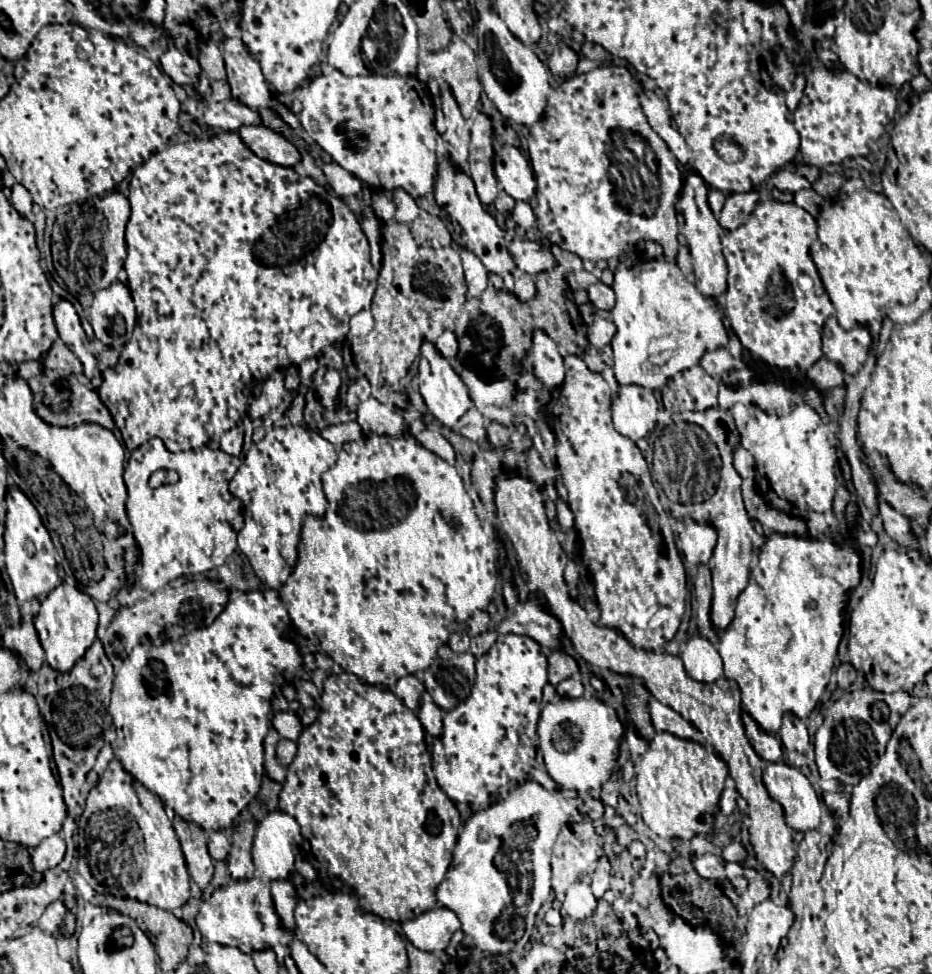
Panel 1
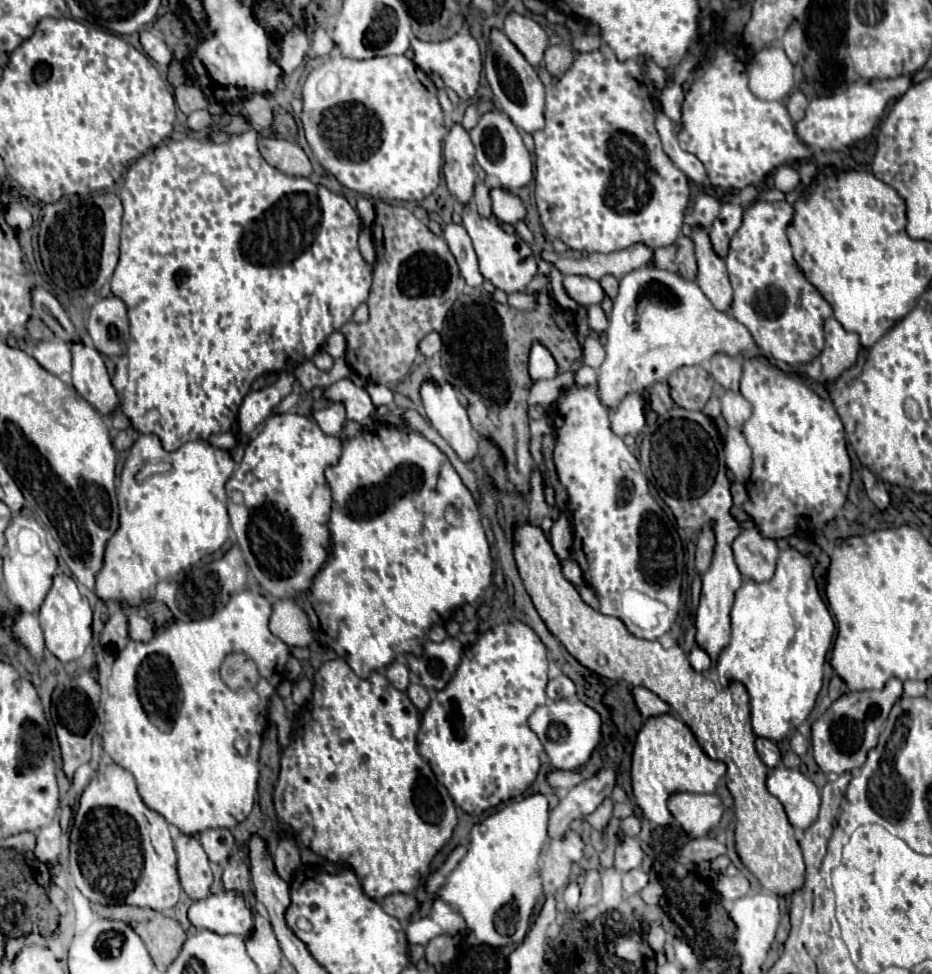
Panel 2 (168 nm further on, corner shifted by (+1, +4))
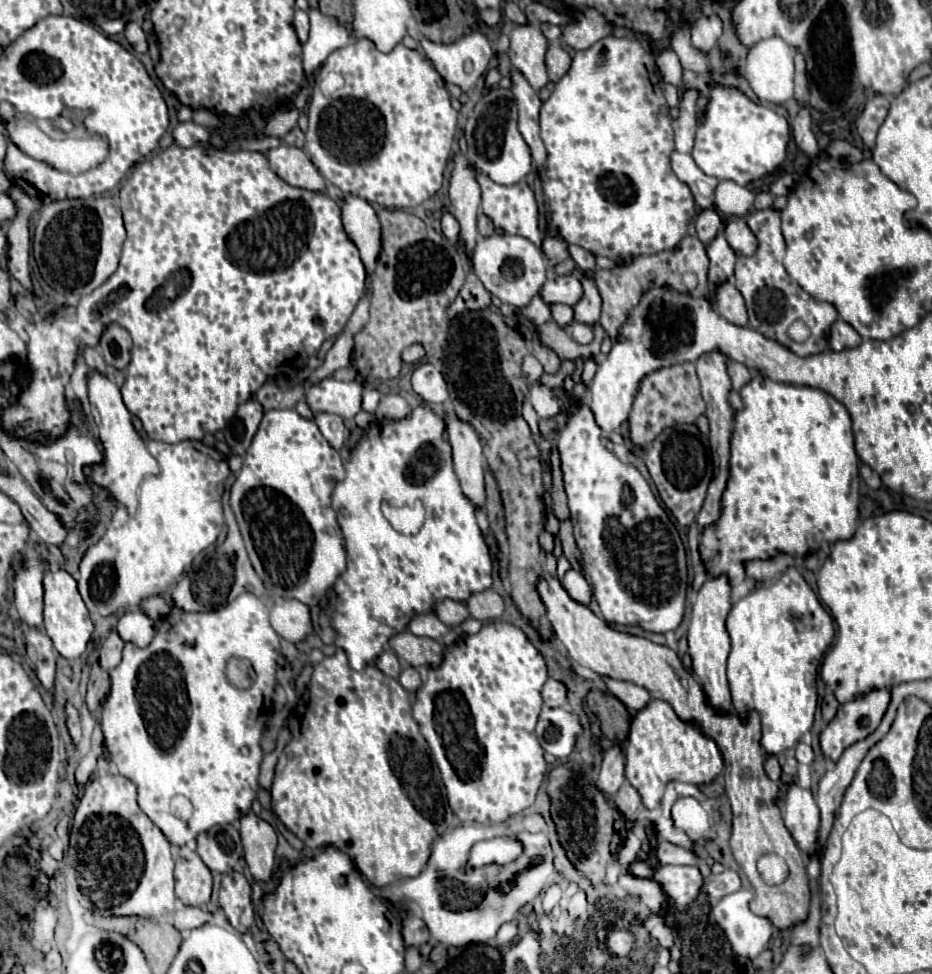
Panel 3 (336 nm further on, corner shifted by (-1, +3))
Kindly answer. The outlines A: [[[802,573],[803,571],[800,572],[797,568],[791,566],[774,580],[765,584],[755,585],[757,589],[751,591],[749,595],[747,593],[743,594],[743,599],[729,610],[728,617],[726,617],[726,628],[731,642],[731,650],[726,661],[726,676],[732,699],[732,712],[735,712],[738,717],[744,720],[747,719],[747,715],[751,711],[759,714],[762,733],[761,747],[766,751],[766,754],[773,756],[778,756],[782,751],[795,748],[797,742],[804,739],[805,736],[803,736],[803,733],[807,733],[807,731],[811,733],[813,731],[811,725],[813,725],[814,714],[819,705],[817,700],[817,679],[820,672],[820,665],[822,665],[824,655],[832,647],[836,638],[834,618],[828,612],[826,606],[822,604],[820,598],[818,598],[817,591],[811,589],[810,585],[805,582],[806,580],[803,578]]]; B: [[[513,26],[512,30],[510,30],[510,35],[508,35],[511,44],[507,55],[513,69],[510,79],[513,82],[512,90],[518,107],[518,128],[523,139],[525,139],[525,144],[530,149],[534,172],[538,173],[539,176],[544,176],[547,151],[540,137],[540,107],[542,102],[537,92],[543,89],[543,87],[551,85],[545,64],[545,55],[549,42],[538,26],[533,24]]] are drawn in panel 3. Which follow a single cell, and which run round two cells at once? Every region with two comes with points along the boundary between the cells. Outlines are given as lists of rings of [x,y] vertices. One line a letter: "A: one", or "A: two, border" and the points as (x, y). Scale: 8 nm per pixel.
A: one
B: two, border (513, 71), (515, 69), (519, 72), (536, 92)

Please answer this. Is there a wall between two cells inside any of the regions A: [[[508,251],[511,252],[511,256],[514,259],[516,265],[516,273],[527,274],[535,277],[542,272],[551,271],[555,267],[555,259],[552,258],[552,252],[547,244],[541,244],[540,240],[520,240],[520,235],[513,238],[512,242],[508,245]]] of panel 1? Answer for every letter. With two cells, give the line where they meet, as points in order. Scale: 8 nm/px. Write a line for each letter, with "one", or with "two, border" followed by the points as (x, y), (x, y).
A: one

